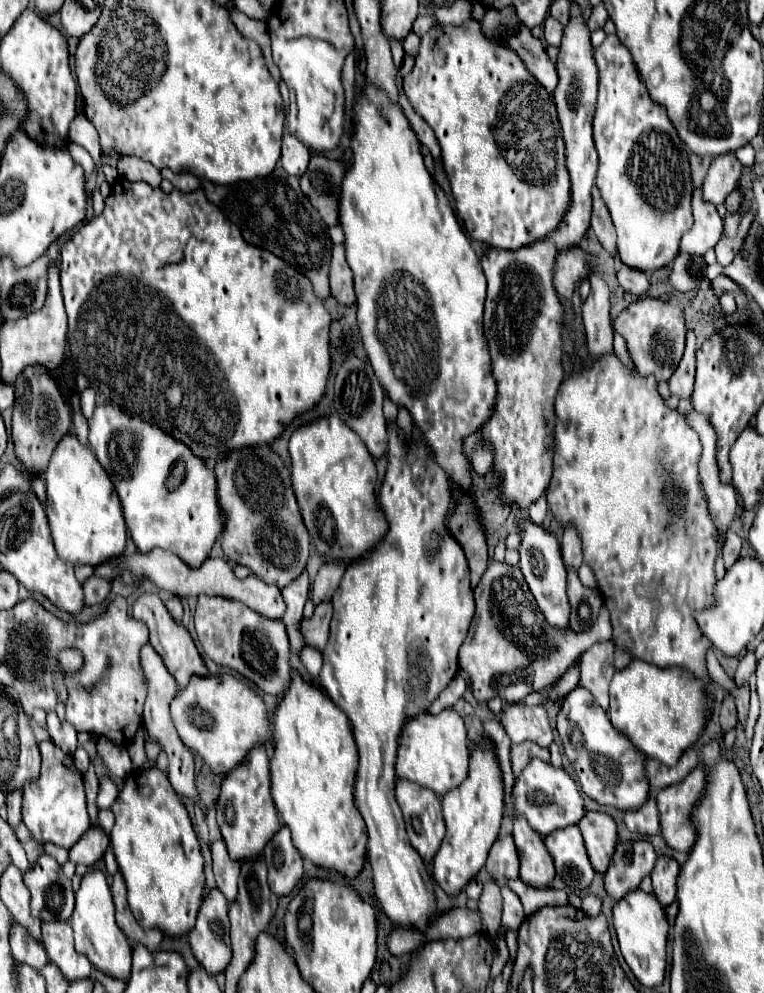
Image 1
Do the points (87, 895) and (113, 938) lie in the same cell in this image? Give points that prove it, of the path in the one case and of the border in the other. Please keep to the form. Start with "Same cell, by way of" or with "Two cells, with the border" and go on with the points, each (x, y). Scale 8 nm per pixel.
Same cell, by way of (87, 915)

